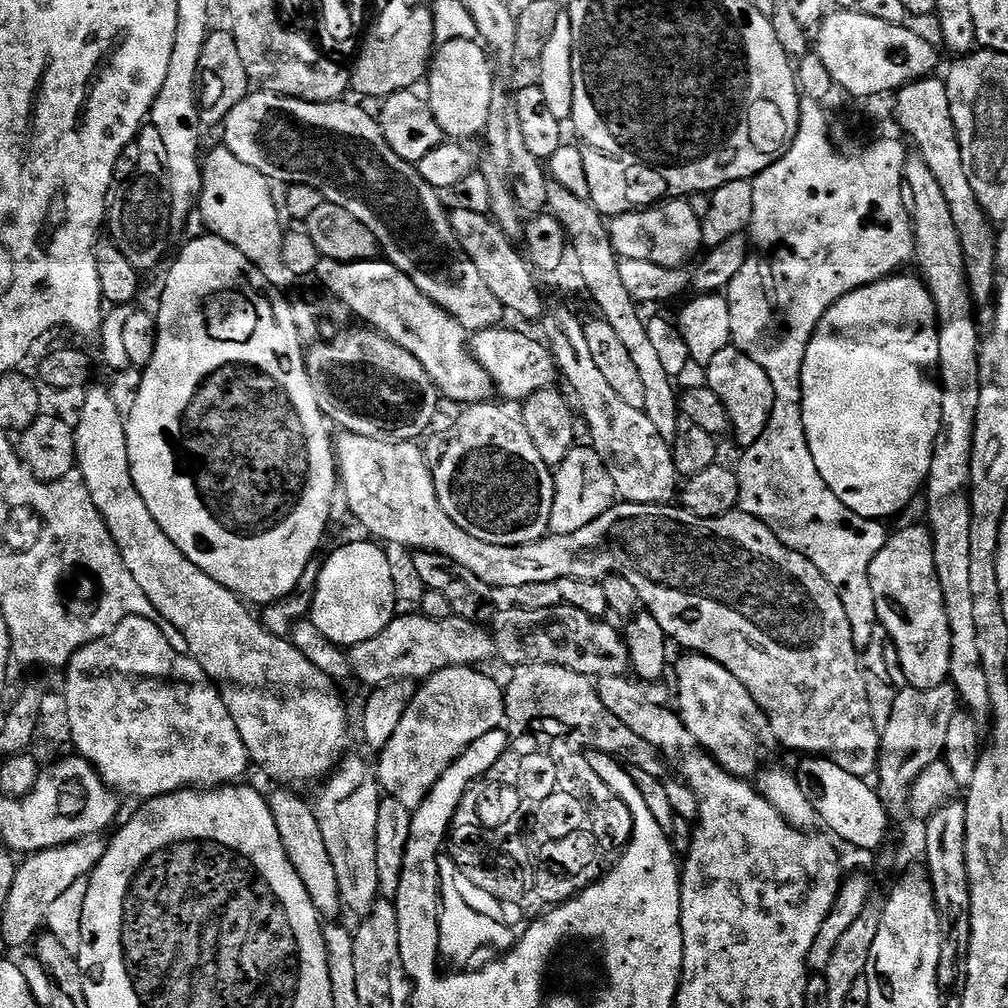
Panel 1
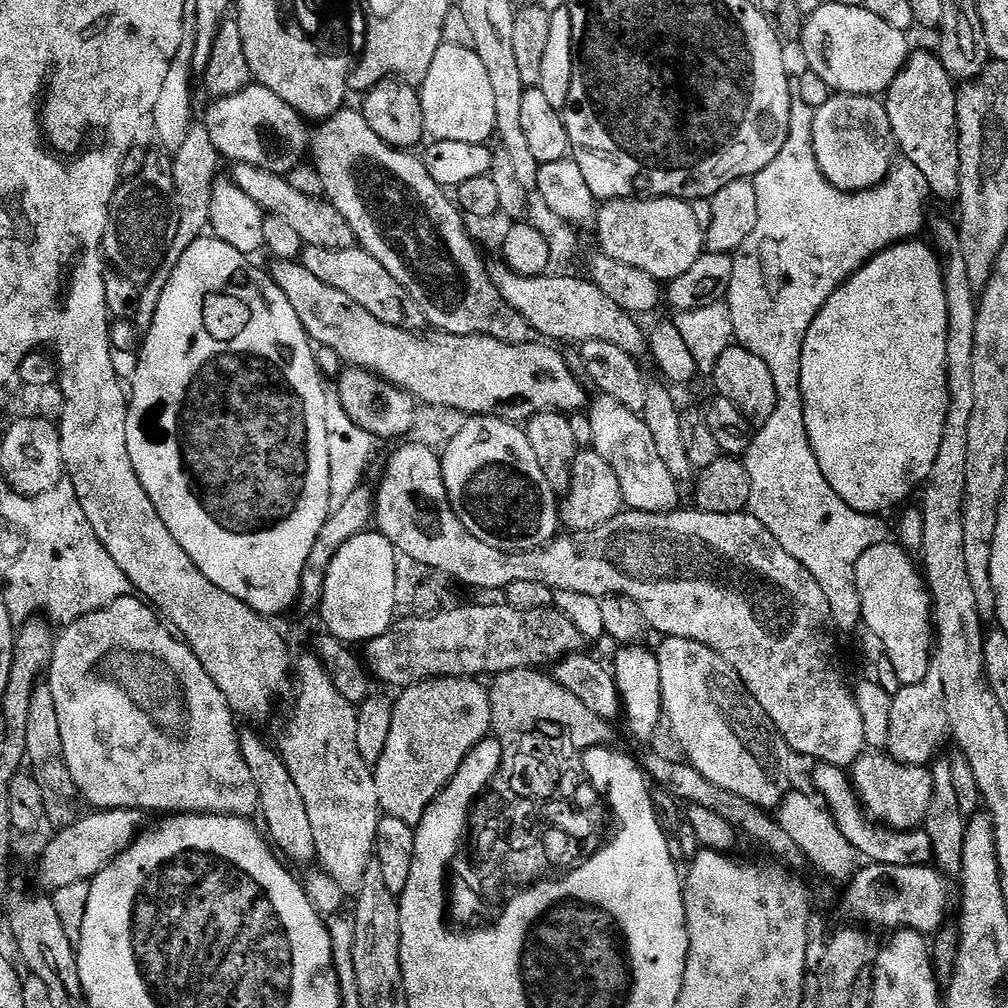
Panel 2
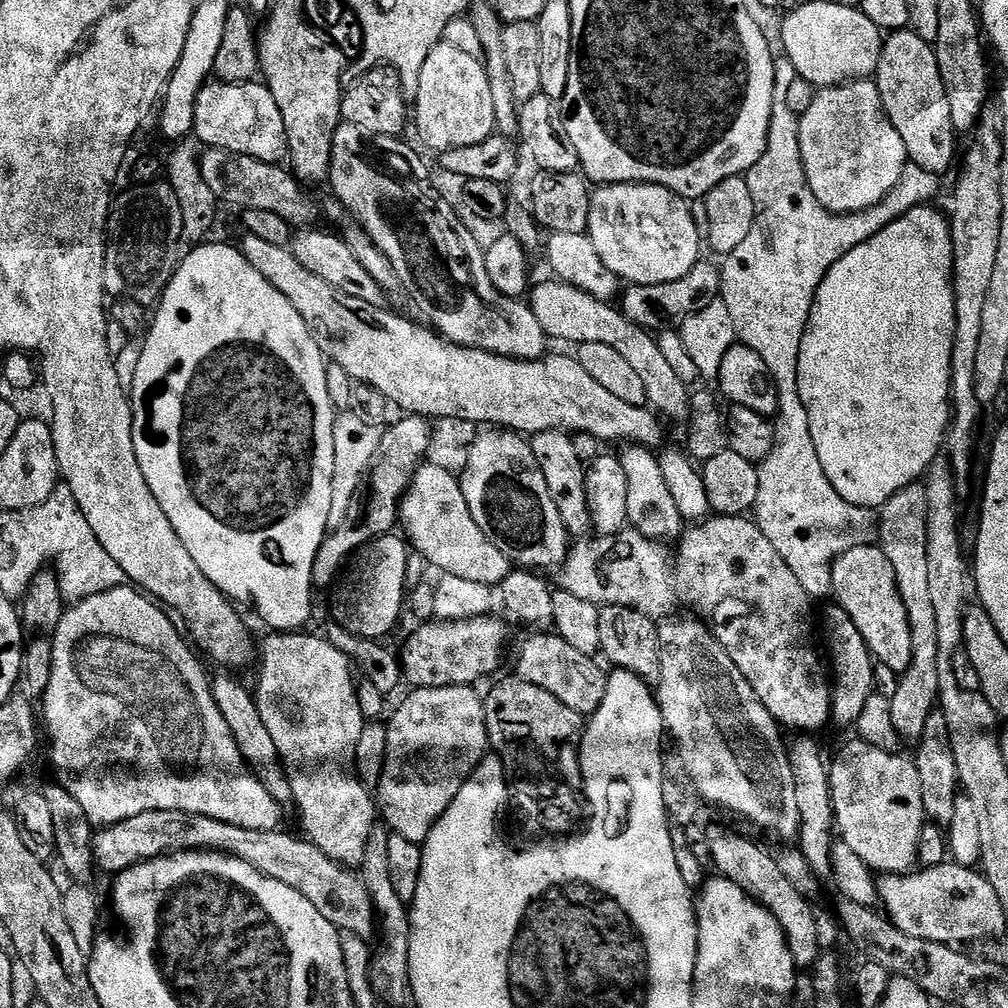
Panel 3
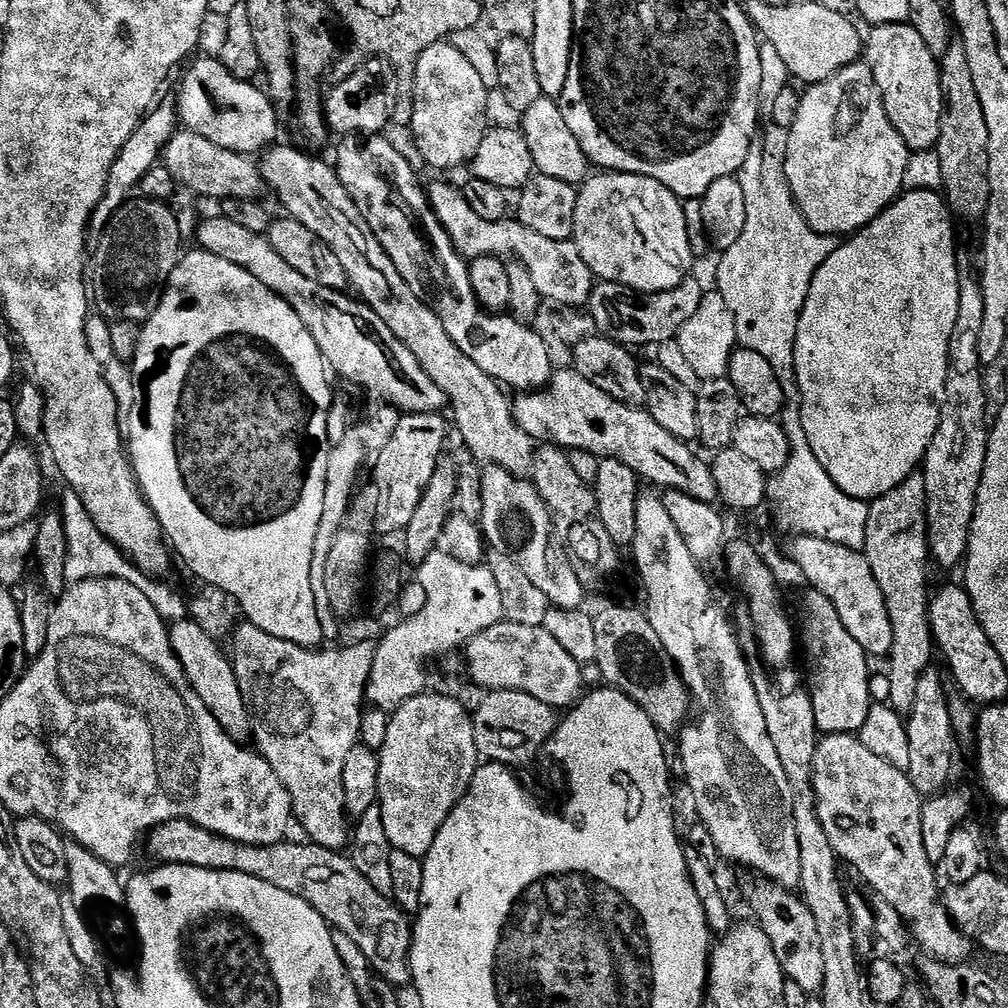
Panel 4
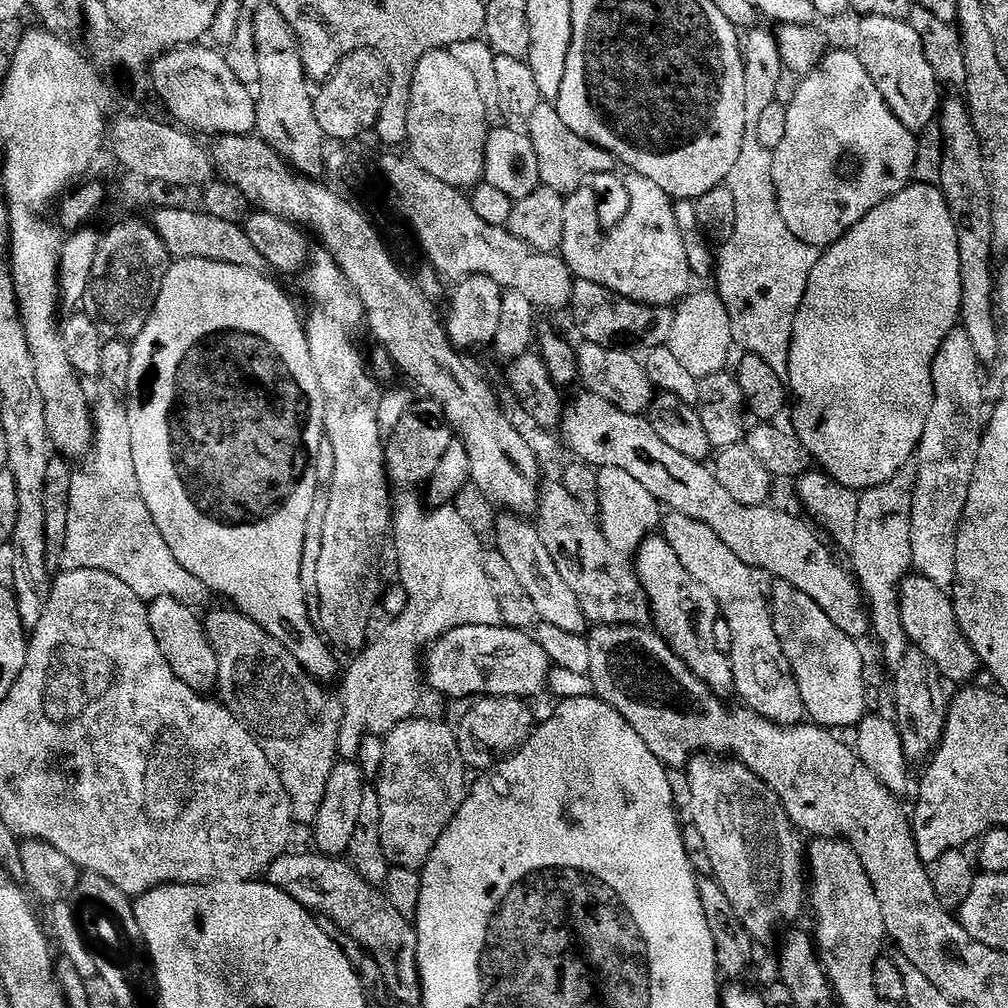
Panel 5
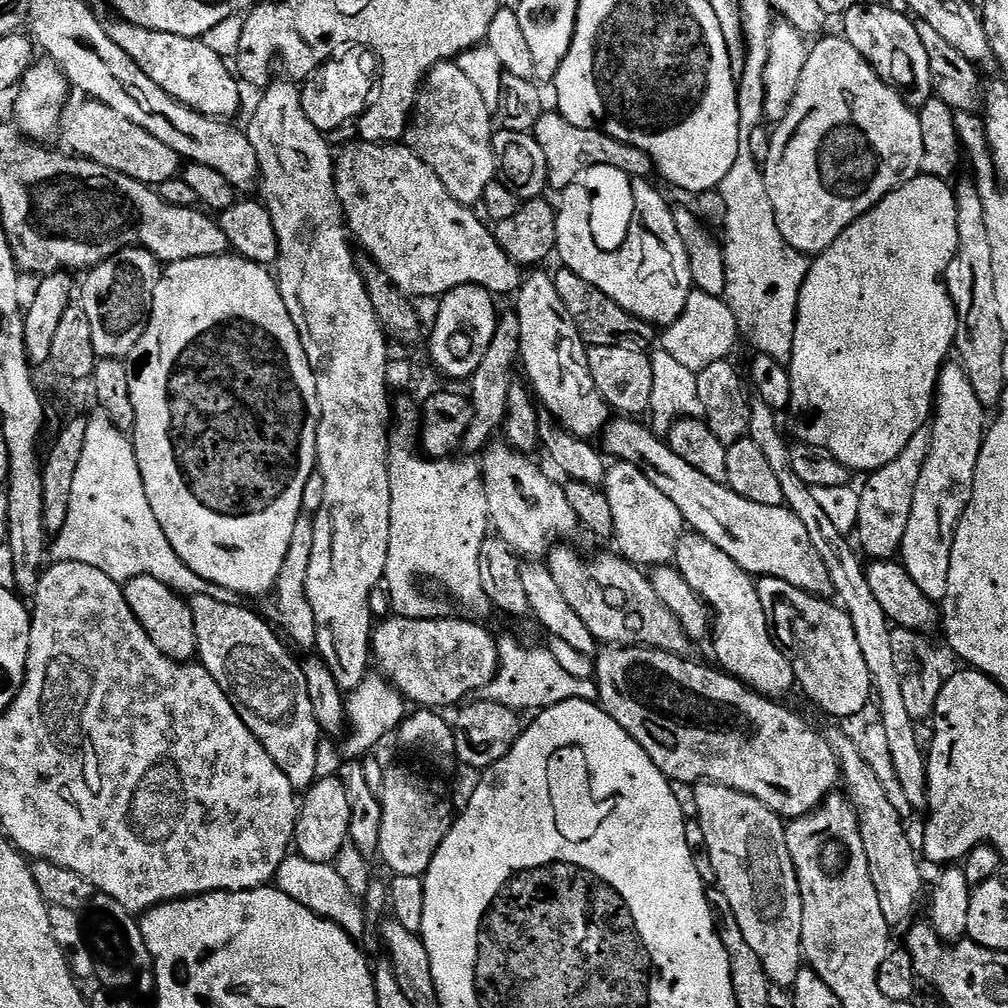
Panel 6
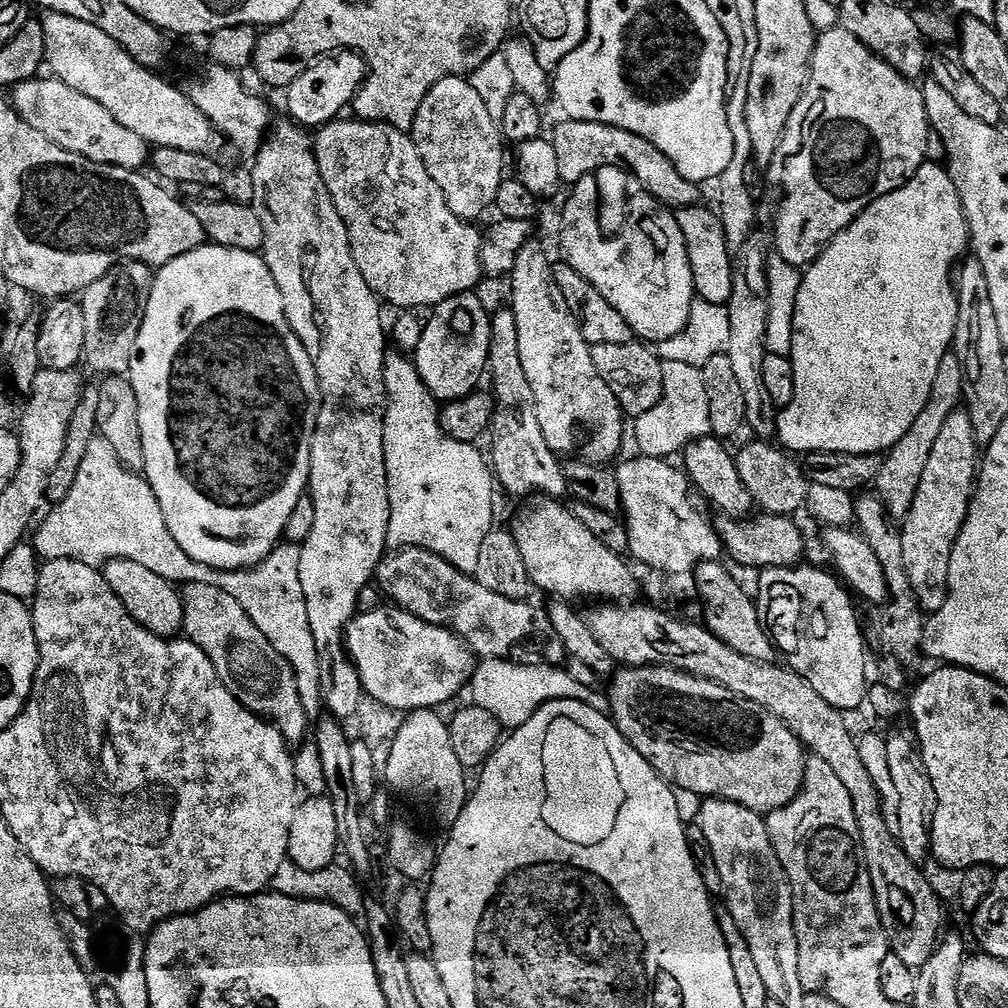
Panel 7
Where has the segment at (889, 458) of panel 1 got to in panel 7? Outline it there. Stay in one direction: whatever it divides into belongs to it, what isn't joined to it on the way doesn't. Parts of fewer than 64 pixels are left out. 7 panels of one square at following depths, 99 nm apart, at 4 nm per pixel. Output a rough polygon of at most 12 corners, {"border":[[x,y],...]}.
{"border":[[926,162],[807,265],[789,453],[884,454],[970,244]]}

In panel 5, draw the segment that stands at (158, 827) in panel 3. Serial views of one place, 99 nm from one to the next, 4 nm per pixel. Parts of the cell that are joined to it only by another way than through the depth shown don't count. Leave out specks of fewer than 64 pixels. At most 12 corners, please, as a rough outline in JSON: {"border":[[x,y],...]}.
{"border":[[289,850],[270,883],[329,916],[419,1005],[418,934],[347,859]]}

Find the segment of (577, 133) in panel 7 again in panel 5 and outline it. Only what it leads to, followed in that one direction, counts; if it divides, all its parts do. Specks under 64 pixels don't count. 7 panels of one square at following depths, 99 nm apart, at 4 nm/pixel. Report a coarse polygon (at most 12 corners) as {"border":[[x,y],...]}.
{"border":[[542,102],[526,131],[543,187],[571,194],[617,167]]}

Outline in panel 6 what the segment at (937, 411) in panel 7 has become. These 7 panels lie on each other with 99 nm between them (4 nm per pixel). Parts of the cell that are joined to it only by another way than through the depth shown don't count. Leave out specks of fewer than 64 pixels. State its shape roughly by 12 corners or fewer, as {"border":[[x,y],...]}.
{"border":[[927,427],[859,489],[859,547],[901,551],[932,449]]}

